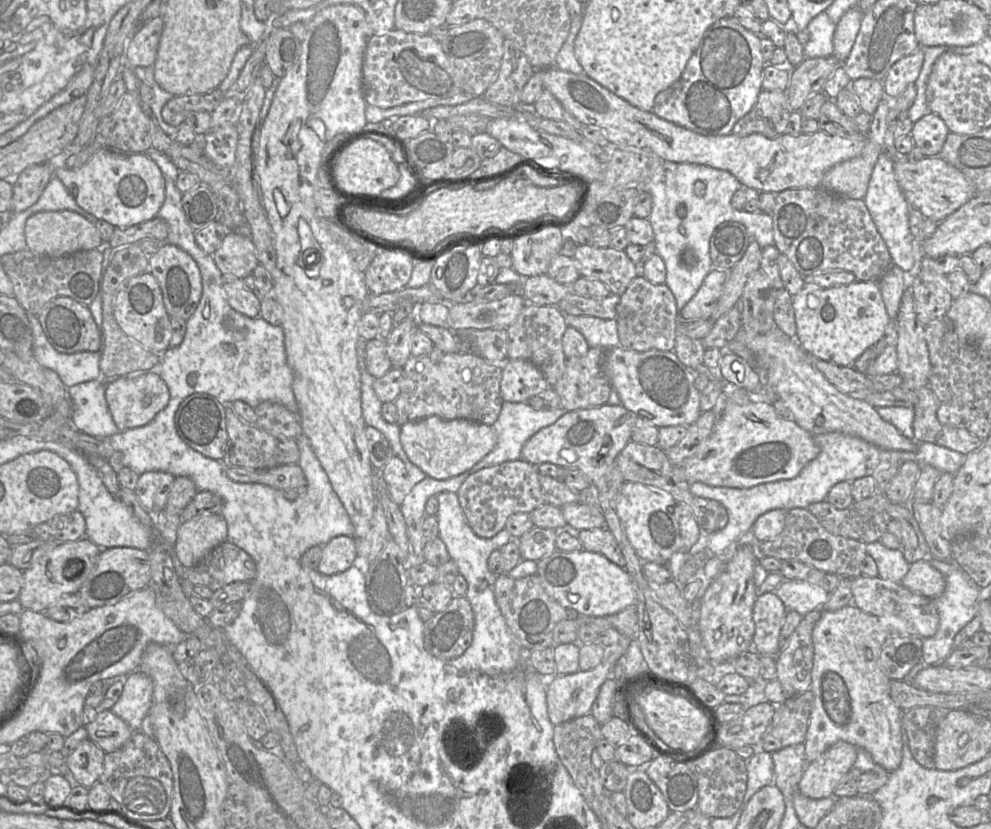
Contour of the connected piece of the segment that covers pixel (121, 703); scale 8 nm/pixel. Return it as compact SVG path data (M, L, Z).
M137 670L123 679L124 688L118 701L110 709L125 721L133 732L141 730L143 719L152 705L154 683L150 676Z

